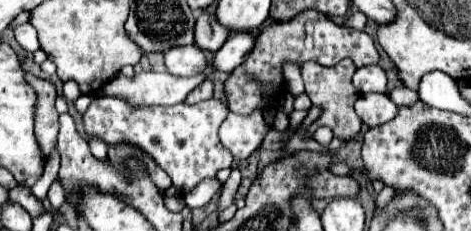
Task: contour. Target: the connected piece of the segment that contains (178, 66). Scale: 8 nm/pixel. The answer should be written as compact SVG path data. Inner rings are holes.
M187 45L165 51L165 65L169 73L189 77L189 75L197 75L197 71L203 71L209 65L209 61L197 45Z

